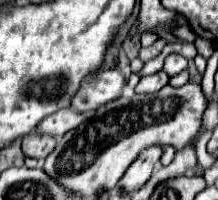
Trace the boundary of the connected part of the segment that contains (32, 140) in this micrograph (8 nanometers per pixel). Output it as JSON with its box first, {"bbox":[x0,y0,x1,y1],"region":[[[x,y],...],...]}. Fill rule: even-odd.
{"bbox":[23,132,55,160],"region":[[[31,132],[29,136],[23,138],[23,154],[29,158],[45,160],[49,156],[49,152],[53,152],[53,148],[55,148],[55,138],[51,138],[51,136]]]}

